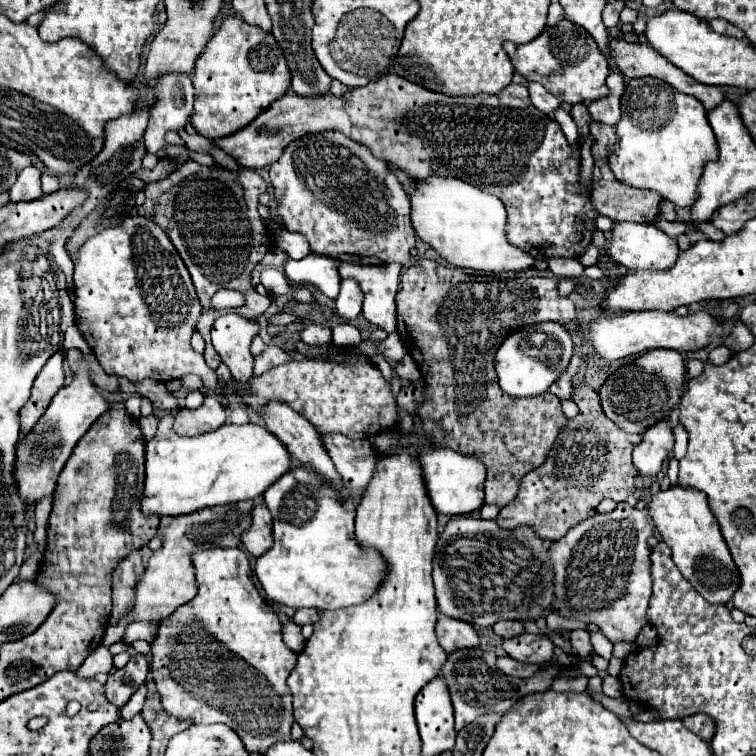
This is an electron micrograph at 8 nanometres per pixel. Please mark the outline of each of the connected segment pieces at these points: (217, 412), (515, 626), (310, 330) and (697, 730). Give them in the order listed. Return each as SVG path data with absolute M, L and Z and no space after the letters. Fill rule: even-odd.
M204 398L204 404L198 410L182 408L176 414L174 430L180 436L198 436L220 428L226 422L226 410L216 398Z
M500 620L494 624L494 632L500 638L514 638L514 636L524 634L524 624L516 622L516 620Z
M306 324L300 338L312 346L326 346L332 344L332 330L326 324Z
M694 714L682 720L688 730L692 730L696 736L700 736L704 742L710 742L714 736L714 720L708 714Z

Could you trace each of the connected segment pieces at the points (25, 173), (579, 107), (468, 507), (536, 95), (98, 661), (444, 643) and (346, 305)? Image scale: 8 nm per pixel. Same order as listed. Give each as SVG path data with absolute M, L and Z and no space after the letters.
M28 166L18 174L16 184L10 188L10 200L12 202L28 202L36 200L42 196L42 186L40 186L40 176L42 172L36 166Z
M576 104L572 106L572 118L578 124L578 132L582 138L588 138L588 124L590 124L590 116L588 116L588 108L586 104Z
M432 448L420 452L420 462L424 470L424 480L428 486L430 500L440 514L458 516L458 514L470 514L484 506L484 480L486 480L486 468L480 460L460 454L448 448Z
M530 82L528 84L528 92L530 92L530 100L532 100L532 104L540 110L540 112L544 112L544 114L552 114L558 106L560 106L560 100L556 98L556 96L552 96L542 84L538 84L538 82Z
M96 648L84 660L84 664L76 670L76 676L80 676L80 678L94 678L100 672L108 674L110 670L112 670L112 654L108 652L108 648Z
M442 614L438 616L436 636L438 636L440 646L448 654L454 650L460 650L460 648L478 648L480 646L480 638L470 624L442 616Z
M344 278L340 282L340 294L336 298L338 316L346 320L354 320L362 310L362 300L364 300L364 294L360 292L360 284L356 284L356 280Z

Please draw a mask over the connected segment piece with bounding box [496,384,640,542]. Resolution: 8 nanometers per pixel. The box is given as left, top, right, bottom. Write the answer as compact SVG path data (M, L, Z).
M576 384L572 388L572 400L576 402L578 406L578 416L568 420L568 424L582 424L580 428L576 430L570 430L570 428L564 428L558 432L558 438L552 446L552 450L548 452L548 458L546 462L536 468L534 472L528 472L524 478L522 478L522 484L520 484L520 492L516 496L514 502L510 502L508 506L504 506L496 518L496 522L502 526L502 528L516 528L516 526L522 526L522 524L528 524L532 526L544 540L560 540L572 526L580 524L582 520L590 518L596 514L596 506L612 496L612 500L616 502L624 502L630 494L636 494L640 496L640 490L636 486L636 468L632 464L632 450L634 446L640 442L640 436L638 434L628 434L624 432L622 428L618 428L612 420L606 418L602 406L600 406L600 400L598 400L598 392L594 392L588 384Z

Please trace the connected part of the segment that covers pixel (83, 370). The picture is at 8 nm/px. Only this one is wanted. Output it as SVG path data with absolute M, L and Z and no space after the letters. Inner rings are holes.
M82 356L82 364L72 384L64 386L50 402L44 416L36 422L36 426L18 438L16 444L16 468L14 478L18 484L18 496L22 498L26 510L32 510L46 494L56 492L56 478L60 476L66 460L70 458L78 440L88 432L88 428L108 410L108 402L98 394L96 386L88 374L88 360Z

